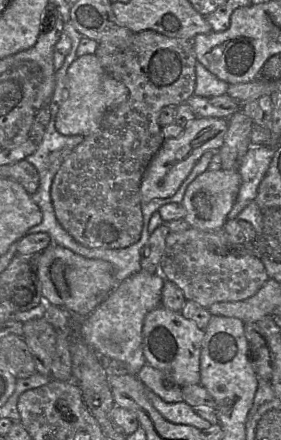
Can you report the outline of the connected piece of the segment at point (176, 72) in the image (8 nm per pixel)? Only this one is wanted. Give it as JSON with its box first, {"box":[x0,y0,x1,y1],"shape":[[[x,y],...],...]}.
{"box":[51,30,197,248],"shape":[[[153,30],[134,33],[130,48],[100,42],[95,55],[103,69],[125,85],[127,99],[109,111],[99,130],[84,137],[64,159],[52,181],[51,199],[58,221],[80,244],[89,248],[125,248],[138,242],[142,235],[141,183],[150,161],[165,141],[158,123],[159,114],[163,107],[178,106],[194,95],[197,59],[191,41],[167,37]]]}

